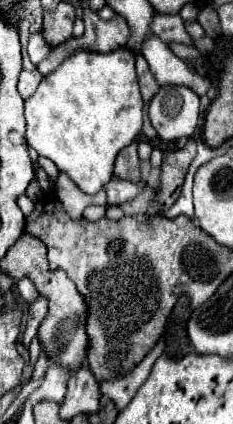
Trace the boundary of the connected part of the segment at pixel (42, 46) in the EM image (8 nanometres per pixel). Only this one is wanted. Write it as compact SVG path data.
M38 30L38 32L34 32L34 34L30 36L30 40L28 40L28 54L30 54L30 60L32 60L34 66L36 66L40 60L44 60L46 56L50 56L52 50L54 50L54 46L44 40L44 32L42 32L42 30Z

